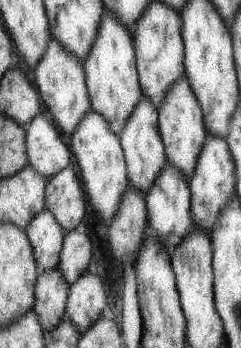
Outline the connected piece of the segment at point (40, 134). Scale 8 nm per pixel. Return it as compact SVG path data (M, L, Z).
M37 112L25 128L27 163L37 174L49 179L70 164L71 152L53 120Z

